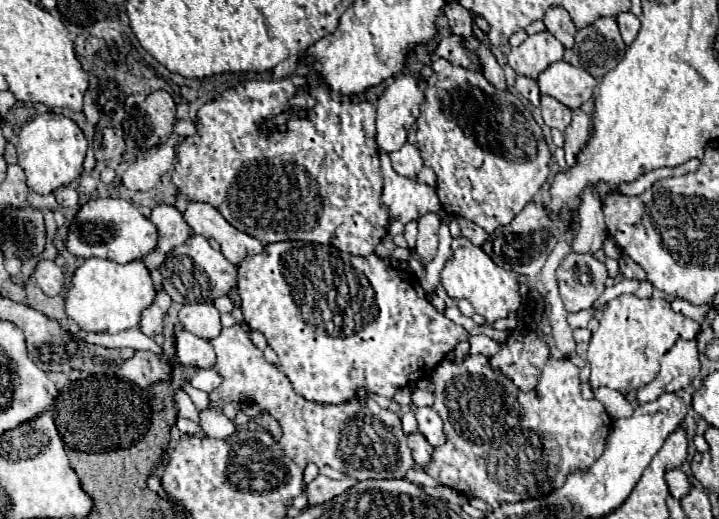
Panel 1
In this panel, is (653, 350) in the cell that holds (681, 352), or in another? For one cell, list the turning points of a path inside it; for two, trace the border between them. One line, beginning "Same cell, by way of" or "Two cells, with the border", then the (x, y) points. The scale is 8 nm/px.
Two cells, with the border (624, 394), (634, 389), (641, 389), (650, 381), (653, 381), (660, 372), (660, 361), (665, 352), (672, 349), (678, 341), (696, 340)

